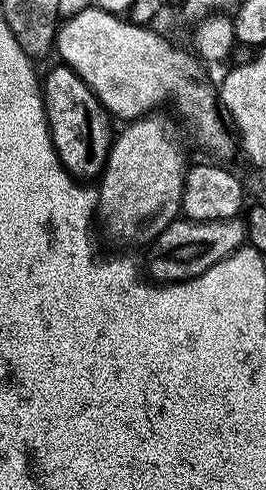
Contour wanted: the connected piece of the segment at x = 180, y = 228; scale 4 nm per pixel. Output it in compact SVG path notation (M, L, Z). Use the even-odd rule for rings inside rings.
M179 217L177 219L173 219L168 226L163 229L163 231L152 240L149 244L150 247L150 256L146 259L146 267L150 270L149 278L153 280L155 284L158 285L182 285L185 284L188 279L196 279L204 274L206 271L210 271L212 269L212 265L216 265L217 263L225 263L226 259L229 255L237 255L241 252L242 248L247 246L246 239L246 221L245 218L239 217L236 219L225 219L224 221L200 221L199 223L194 222L192 219L188 219L185 217Z

